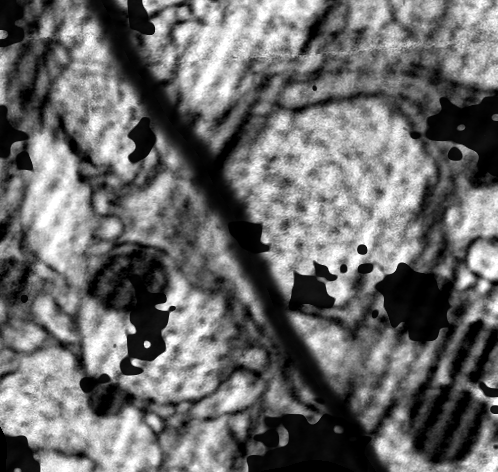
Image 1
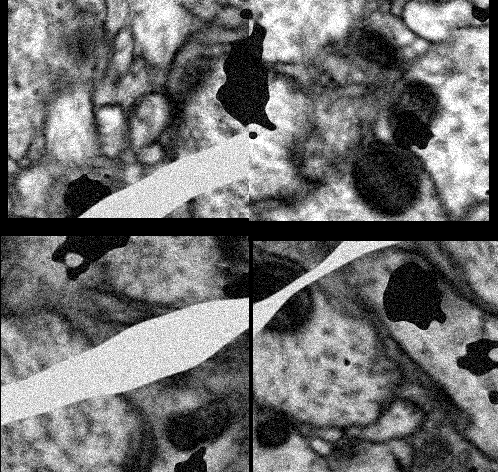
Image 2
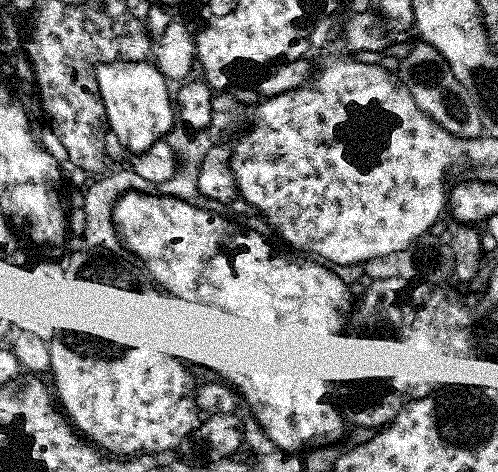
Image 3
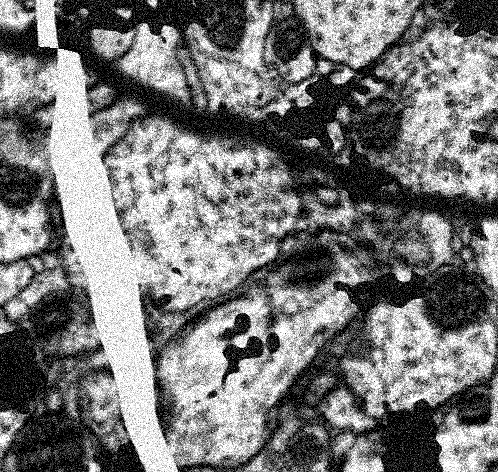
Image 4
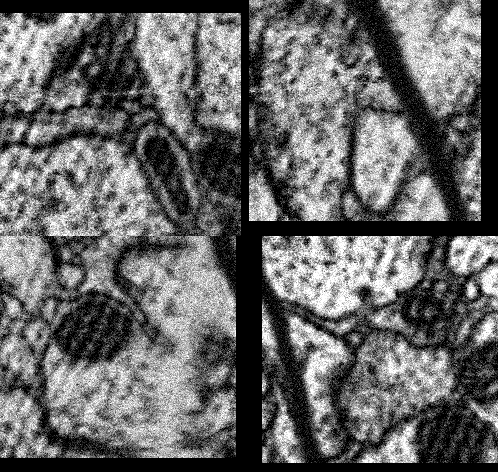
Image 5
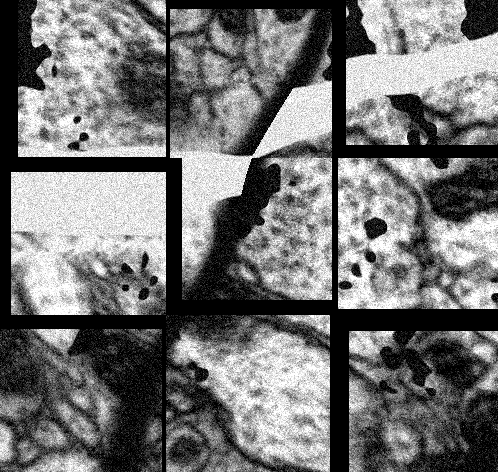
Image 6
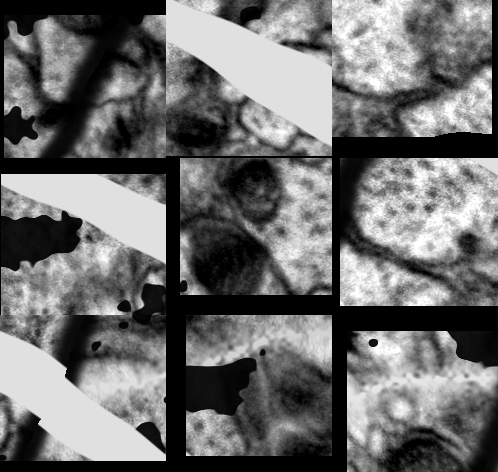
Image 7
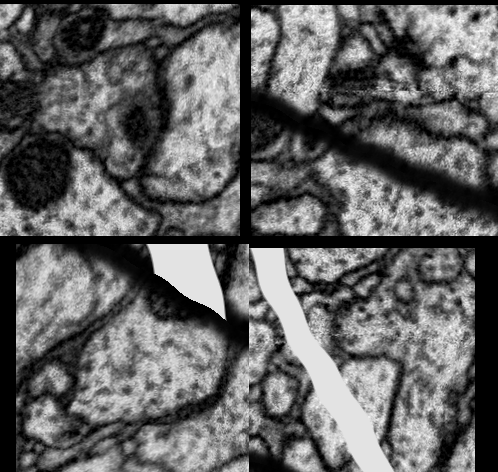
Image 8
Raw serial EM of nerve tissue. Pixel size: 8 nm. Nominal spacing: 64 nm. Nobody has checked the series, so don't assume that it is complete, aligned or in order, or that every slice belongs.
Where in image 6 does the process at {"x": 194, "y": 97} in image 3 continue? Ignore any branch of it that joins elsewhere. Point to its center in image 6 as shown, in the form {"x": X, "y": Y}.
{"x": 199, "y": 105}

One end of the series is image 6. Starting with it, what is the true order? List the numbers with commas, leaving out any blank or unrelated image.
6, 4, 2, 1, 7, 5, 8, 3

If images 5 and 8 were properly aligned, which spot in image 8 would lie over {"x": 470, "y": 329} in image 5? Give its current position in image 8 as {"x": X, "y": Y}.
{"x": 23, "y": 60}

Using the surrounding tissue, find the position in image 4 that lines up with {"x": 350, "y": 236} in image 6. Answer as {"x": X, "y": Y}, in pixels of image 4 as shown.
{"x": 170, "y": 202}

